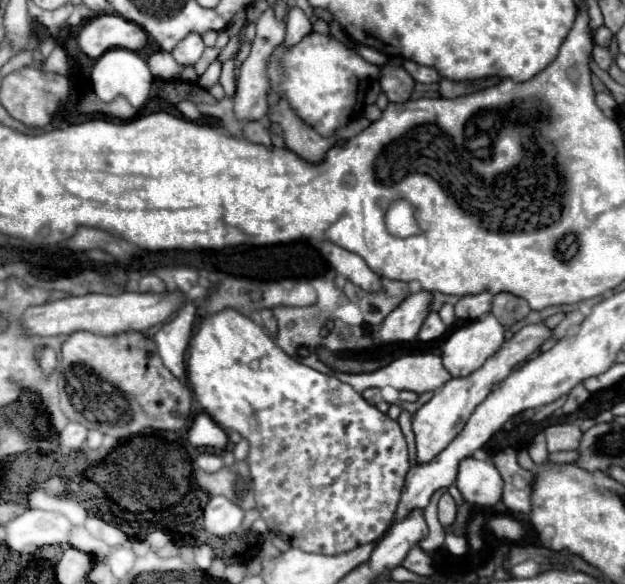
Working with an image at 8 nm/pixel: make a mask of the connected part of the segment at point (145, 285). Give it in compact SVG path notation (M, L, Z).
M145 275L139 281L139 291L151 291L151 293L163 293L165 291L165 283L155 277L155 275Z

